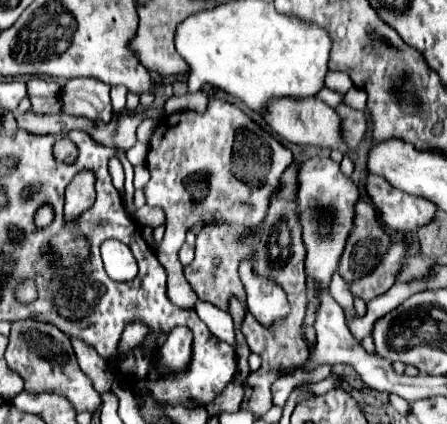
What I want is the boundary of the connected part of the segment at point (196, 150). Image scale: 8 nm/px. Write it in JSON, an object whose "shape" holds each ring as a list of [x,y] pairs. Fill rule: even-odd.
{"shape":[[[204,85],[202,87],[202,91],[208,95],[208,109],[206,109],[206,113],[196,113],[196,111],[186,111],[186,113],[180,113],[180,121],[178,123],[174,123],[174,119],[172,117],[164,117],[162,119],[162,123],[158,123],[156,125],[156,129],[154,129],[154,135],[152,135],[152,139],[150,139],[150,149],[148,149],[148,157],[146,157],[146,167],[148,167],[148,171],[150,171],[150,183],[146,185],[146,189],[144,189],[144,193],[146,193],[146,203],[148,205],[152,205],[152,207],[162,207],[164,211],[166,211],[166,230],[164,233],[164,237],[162,239],[162,243],[160,243],[160,247],[156,249],[156,257],[160,259],[160,263],[164,265],[164,269],[168,271],[168,297],[170,297],[170,301],[172,303],[176,303],[178,307],[194,307],[194,303],[198,301],[198,297],[196,297],[196,293],[192,291],[192,287],[188,285],[188,281],[186,281],[183,274],[183,265],[181,264],[178,257],[178,249],[182,247],[182,243],[184,243],[184,235],[186,235],[186,231],[188,229],[192,229],[192,227],[196,227],[196,225],[208,225],[208,223],[232,223],[232,225],[242,225],[242,227],[248,227],[248,229],[256,229],[262,221],[264,221],[264,217],[266,217],[266,213],[268,213],[268,203],[270,203],[270,199],[272,199],[272,195],[276,195],[276,191],[280,189],[280,175],[290,167],[290,163],[293,161],[292,151],[284,146],[281,142],[269,136],[270,133],[268,131],[264,131],[262,127],[258,127],[254,122],[242,113],[234,103],[228,103],[228,101],[224,101],[224,99],[218,99],[216,95],[214,95],[214,87],[212,85]],[[239,126],[249,129],[249,131],[260,135],[260,131],[262,131],[262,135],[256,139],[256,135],[252,135],[252,133],[248,133],[248,131],[240,131],[240,135],[236,135],[236,131],[238,131]],[[234,135],[236,135],[236,171],[248,181],[248,183],[244,183],[244,181],[240,181],[240,175],[236,175],[236,171],[234,171],[234,167],[232,167],[232,147],[234,147]],[[264,136],[268,141],[271,148],[271,168],[269,170],[268,175],[264,175],[262,177],[262,169],[266,171],[266,167],[268,167],[268,143],[264,143]]]}

